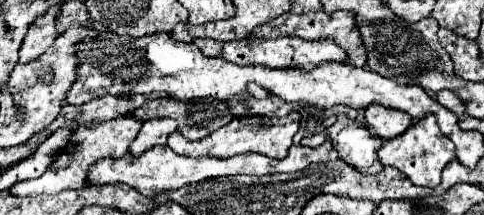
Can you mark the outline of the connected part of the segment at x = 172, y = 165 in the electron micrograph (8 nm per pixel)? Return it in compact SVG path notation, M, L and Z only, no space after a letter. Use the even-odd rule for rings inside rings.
M326 141L322 147L318 149L310 149L310 147L302 147L302 145L292 145L288 155L284 159L270 159L266 155L238 155L238 157L230 157L230 159L214 159L214 157L182 157L176 155L170 147L166 145L158 145L152 147L150 151L146 151L140 157L134 155L124 155L120 159L102 159L98 163L94 163L88 171L88 183L92 185L102 185L102 183L128 183L130 187L138 189L140 193L154 197L156 193L162 193L166 189L180 189L188 183L198 183L204 179L214 179L214 177L222 177L222 175L266 175L266 173L296 173L296 171L304 171L310 163L330 163L336 161L338 153L330 147L330 143Z

